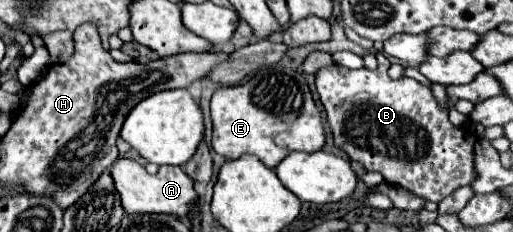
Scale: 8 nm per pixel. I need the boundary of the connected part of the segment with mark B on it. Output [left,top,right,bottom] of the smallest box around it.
[315,54,475,202]

